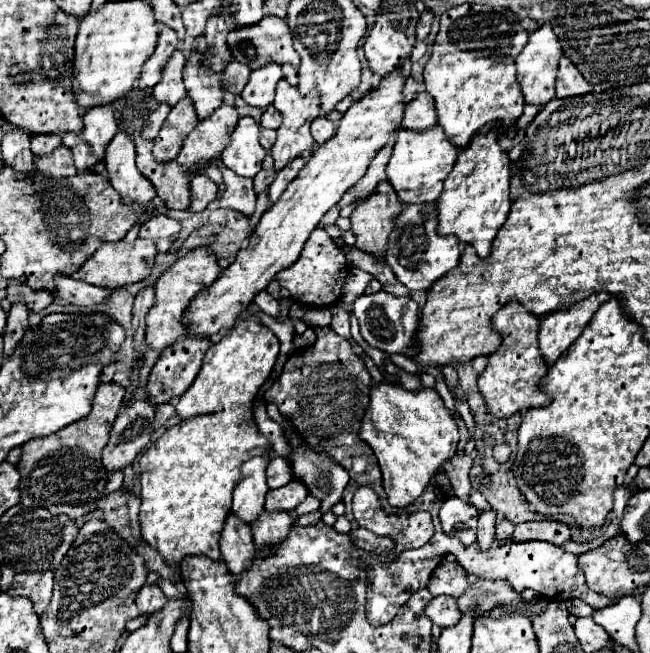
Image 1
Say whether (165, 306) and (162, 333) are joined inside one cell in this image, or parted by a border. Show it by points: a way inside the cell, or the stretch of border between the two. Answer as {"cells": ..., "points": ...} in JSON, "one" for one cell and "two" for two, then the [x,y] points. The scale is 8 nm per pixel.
{"cells":"one","points":[[158,315],[158,333]]}

